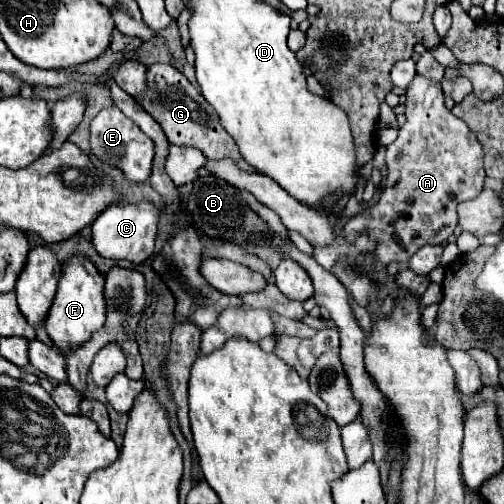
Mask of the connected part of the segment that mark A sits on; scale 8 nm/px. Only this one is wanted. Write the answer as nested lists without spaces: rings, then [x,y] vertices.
[[[418,75],[406,89],[406,125],[400,127],[396,141],[390,143],[386,151],[388,151],[386,153],[388,177],[386,177],[386,189],[378,205],[352,217],[344,229],[348,239],[354,239],[360,231],[368,231],[368,235],[378,241],[376,257],[382,263],[408,261],[420,247],[446,243],[448,237],[454,233],[454,229],[458,227],[458,215],[456,215],[458,203],[474,199],[482,191],[486,177],[482,165],[484,153],[480,141],[476,139],[476,135],[472,135],[468,125],[446,109],[440,83]]]

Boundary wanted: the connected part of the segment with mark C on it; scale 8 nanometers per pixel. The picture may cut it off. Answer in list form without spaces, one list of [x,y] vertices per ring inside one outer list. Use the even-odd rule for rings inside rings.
[[[130,203],[108,207],[100,217],[92,223],[92,245],[96,253],[104,259],[114,261],[132,261],[134,265],[144,263],[154,253],[154,237],[156,237],[158,213],[150,203]]]

